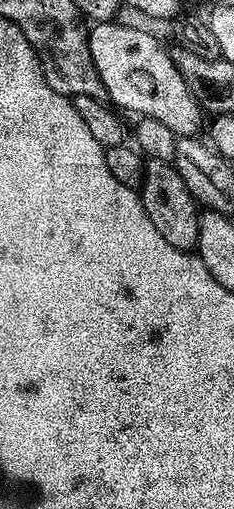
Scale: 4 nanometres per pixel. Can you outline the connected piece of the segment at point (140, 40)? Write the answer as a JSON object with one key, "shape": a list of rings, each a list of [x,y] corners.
{"shape":[[[100,21],[89,30],[92,60],[94,60],[100,79],[103,81],[105,96],[119,110],[131,109],[138,117],[160,119],[160,123],[164,123],[164,127],[168,127],[179,137],[195,136],[199,132],[198,128],[202,125],[204,110],[192,95],[188,83],[184,83],[176,63],[170,58],[170,49],[162,46],[146,29],[137,29],[134,25],[118,24],[114,21]]]}

